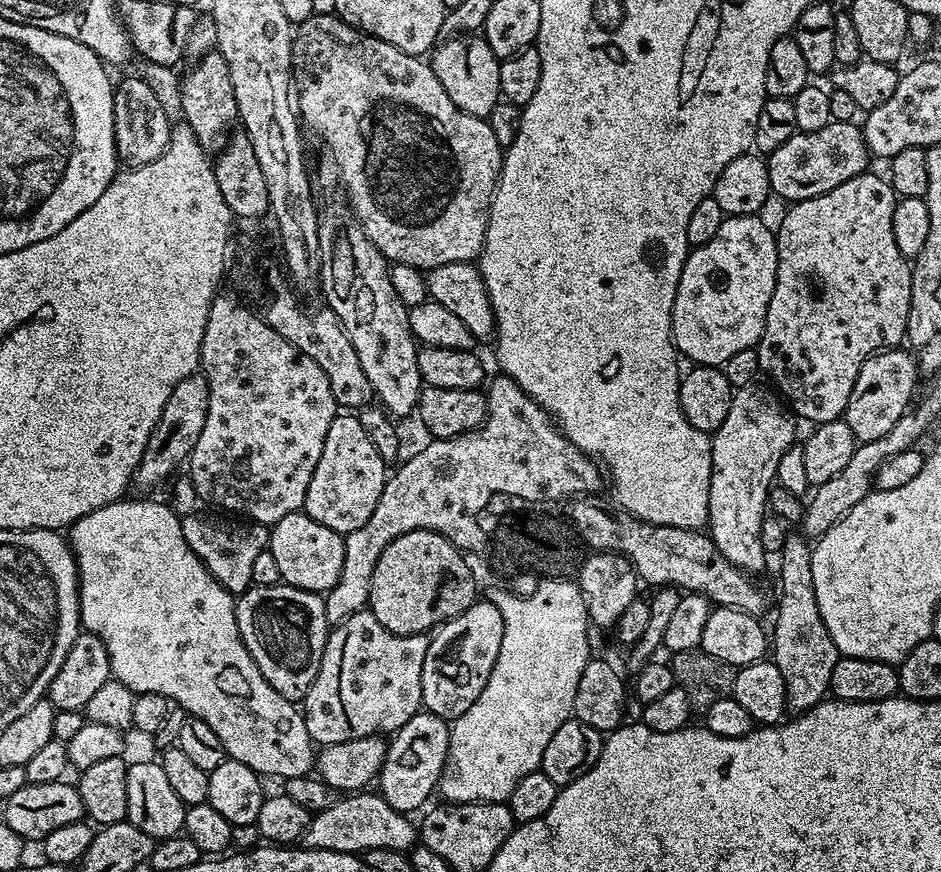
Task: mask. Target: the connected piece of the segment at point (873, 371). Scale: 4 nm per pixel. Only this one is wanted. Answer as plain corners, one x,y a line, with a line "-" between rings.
903,347
881,350
869,356
868,361
858,370
854,390
850,390
842,417
850,426
856,441
864,444
889,434
894,422
898,422
898,418
902,418
902,414
908,411
917,395
916,376
916,357

